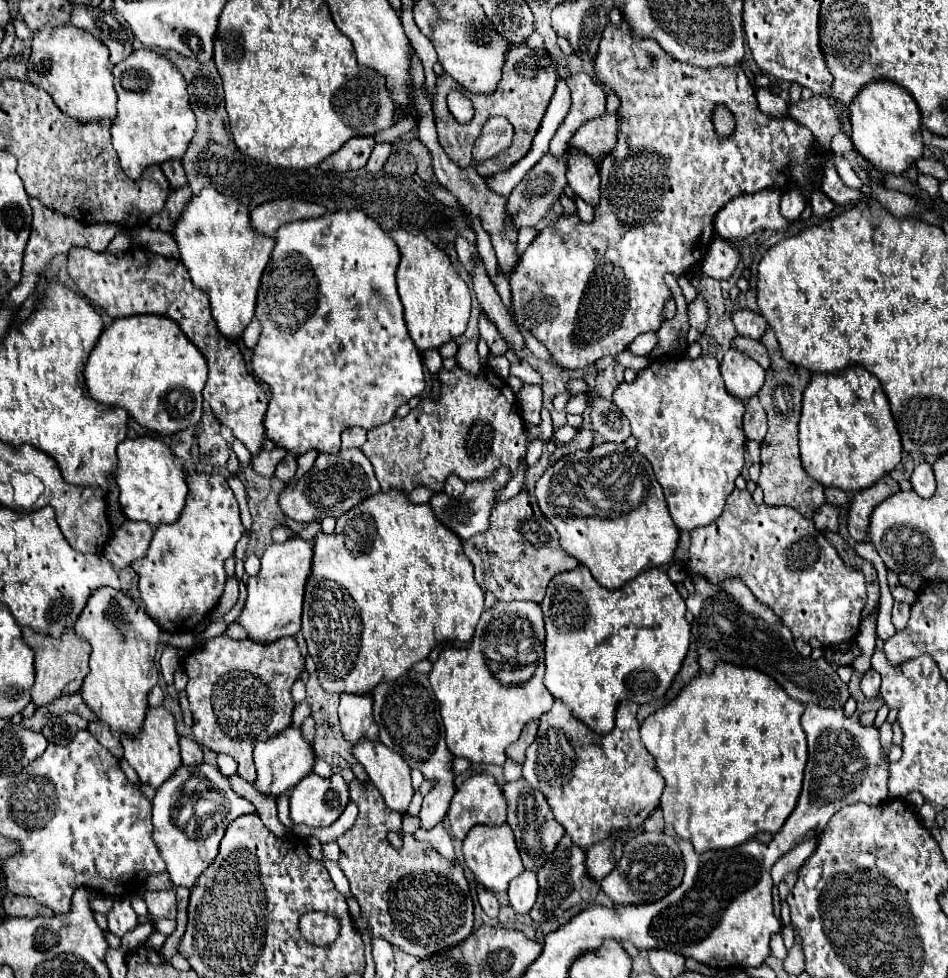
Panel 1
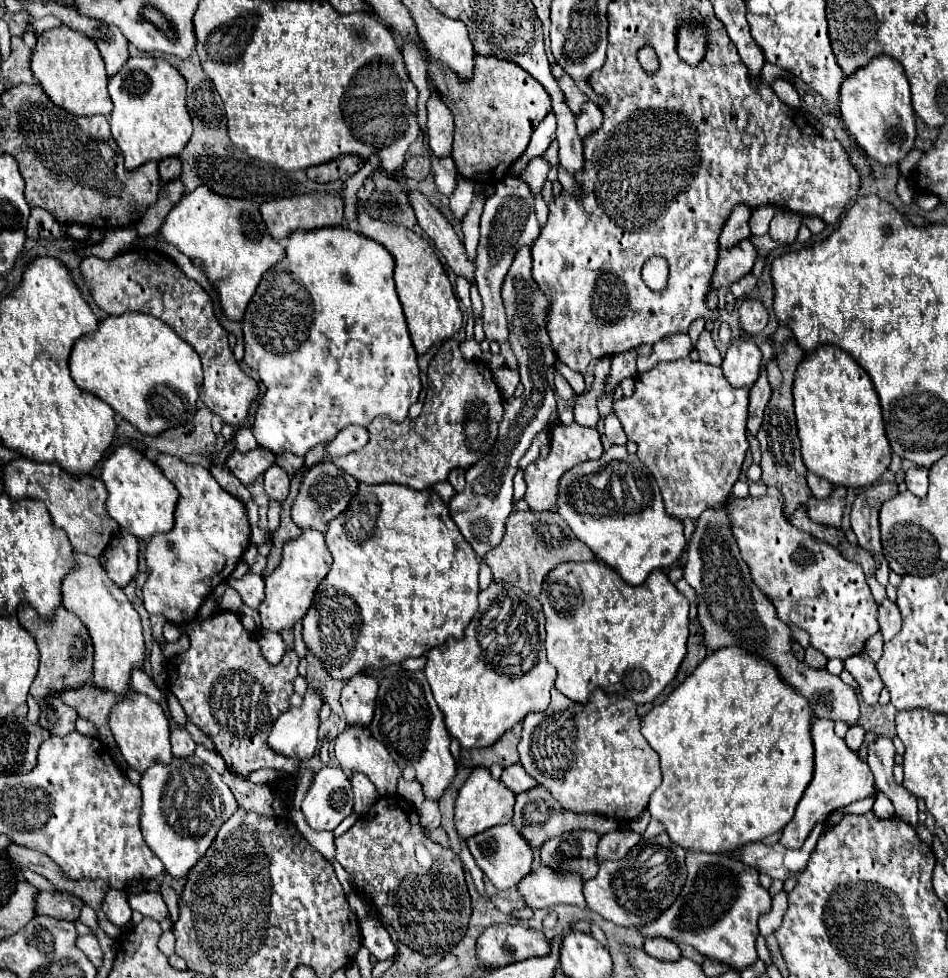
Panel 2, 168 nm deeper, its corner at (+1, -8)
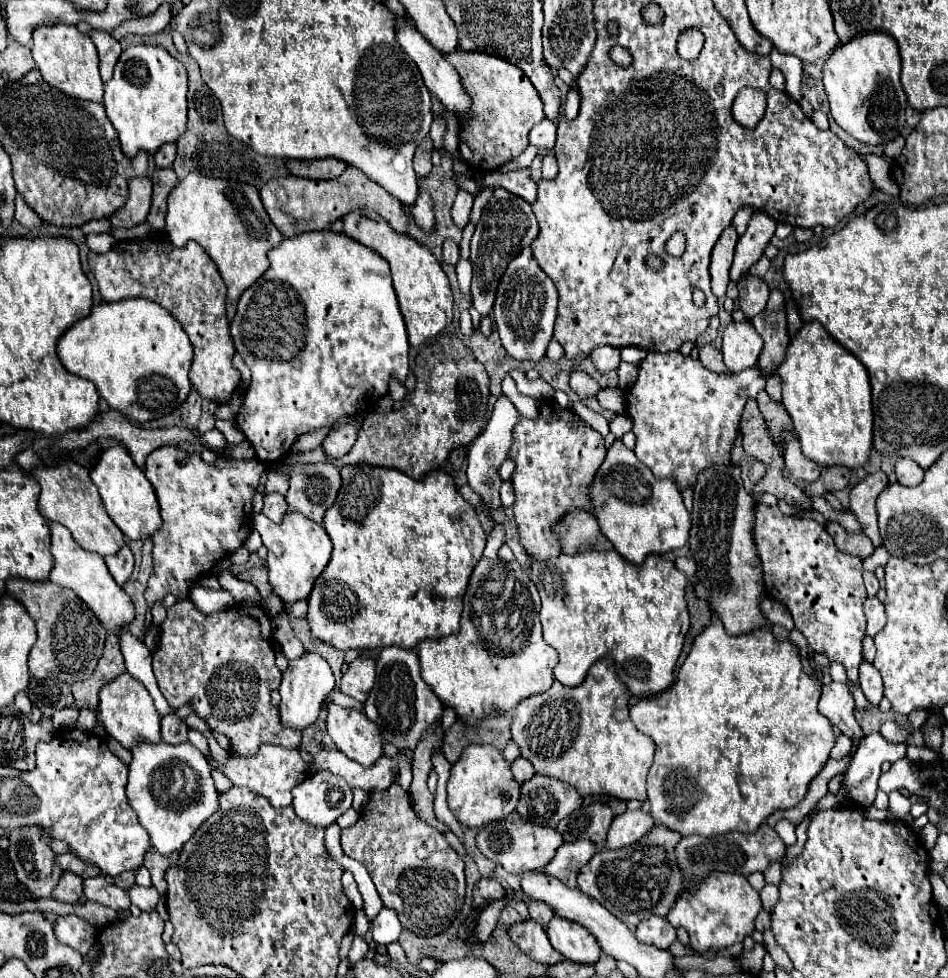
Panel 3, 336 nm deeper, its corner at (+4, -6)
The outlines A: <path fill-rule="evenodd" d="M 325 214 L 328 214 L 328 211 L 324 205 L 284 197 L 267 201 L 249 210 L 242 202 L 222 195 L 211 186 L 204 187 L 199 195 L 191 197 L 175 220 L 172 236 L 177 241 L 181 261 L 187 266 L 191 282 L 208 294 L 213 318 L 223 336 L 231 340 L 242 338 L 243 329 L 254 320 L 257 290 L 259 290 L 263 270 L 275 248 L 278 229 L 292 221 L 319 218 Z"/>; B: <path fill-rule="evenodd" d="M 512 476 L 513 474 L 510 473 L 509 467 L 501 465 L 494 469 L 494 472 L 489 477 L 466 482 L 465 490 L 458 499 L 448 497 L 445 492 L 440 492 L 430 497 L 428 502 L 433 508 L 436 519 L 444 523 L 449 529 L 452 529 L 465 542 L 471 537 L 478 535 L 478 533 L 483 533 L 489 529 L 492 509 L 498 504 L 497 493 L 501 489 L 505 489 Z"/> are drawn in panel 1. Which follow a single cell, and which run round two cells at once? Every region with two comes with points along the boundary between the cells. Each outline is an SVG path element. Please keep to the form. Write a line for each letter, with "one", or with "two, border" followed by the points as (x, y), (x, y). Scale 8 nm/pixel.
A: two, border (250, 210), (249, 218), (251, 225), (259, 232), (274, 237)
B: one

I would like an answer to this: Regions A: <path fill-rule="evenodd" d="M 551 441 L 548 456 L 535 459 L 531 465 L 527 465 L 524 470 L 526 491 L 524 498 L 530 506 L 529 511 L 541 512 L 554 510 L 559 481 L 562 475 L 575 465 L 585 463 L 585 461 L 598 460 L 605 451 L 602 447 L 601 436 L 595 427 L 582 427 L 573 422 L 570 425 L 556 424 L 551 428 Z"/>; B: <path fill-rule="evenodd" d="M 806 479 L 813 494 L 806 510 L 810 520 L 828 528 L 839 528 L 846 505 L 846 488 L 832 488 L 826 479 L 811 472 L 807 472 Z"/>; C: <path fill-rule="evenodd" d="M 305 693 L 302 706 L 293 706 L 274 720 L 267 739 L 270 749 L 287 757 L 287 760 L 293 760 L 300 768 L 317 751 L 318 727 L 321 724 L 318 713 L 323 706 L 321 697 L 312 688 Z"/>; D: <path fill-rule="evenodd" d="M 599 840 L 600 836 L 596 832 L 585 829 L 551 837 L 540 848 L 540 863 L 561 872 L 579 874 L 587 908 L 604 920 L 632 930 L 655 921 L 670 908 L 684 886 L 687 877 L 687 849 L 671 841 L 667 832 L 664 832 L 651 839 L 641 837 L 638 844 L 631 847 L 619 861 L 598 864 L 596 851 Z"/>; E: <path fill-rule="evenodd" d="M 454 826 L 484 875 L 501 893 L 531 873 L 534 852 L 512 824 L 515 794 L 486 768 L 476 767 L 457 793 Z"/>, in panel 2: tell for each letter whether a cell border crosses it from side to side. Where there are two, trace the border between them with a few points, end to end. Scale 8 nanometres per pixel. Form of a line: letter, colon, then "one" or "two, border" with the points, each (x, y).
A: one
B: two, border (833, 488), (829, 496), (824, 499), (813, 497)
C: one
D: two, border (599, 864), (595, 875), (583, 883)
E: two, border (511, 822), (491, 826), (469, 836), (465, 840)

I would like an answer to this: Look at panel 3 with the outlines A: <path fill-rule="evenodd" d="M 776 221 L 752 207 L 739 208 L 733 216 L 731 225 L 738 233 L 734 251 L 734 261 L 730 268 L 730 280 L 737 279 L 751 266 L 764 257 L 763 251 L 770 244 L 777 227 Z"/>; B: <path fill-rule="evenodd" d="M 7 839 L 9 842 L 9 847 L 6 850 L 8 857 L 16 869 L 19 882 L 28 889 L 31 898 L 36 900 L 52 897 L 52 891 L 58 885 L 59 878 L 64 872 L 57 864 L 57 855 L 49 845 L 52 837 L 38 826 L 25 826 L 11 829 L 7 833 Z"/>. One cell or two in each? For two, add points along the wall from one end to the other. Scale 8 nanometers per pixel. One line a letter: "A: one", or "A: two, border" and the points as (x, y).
A: two, border (754, 211), (746, 229), (738, 236)
B: one

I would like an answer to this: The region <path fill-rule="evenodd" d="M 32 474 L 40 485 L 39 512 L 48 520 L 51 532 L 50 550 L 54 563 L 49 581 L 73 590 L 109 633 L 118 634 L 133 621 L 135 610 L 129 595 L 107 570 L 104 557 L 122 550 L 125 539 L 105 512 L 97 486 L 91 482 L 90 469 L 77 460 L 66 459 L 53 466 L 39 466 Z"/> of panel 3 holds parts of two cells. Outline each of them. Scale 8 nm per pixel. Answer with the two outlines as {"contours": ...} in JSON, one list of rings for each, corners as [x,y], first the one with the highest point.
{"contours":[[[[66,459],[53,466],[39,466],[32,474],[40,485],[38,508],[45,520],[58,521],[69,529],[77,544],[101,557],[122,550],[125,545],[123,532],[105,512],[97,486],[91,482],[89,468],[77,460]]],[[[48,521],[48,524],[51,532],[50,550],[54,561],[49,573],[49,581],[73,590],[80,600],[89,606],[89,610],[95,614],[100,623],[103,623],[109,633],[118,634],[121,628],[128,627],[135,616],[133,602],[123,591],[122,586],[117,585],[113,580],[110,571],[107,570],[104,557],[83,549],[73,539],[69,529],[58,521]]]]}

